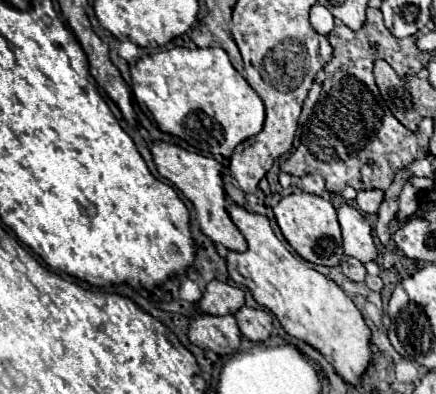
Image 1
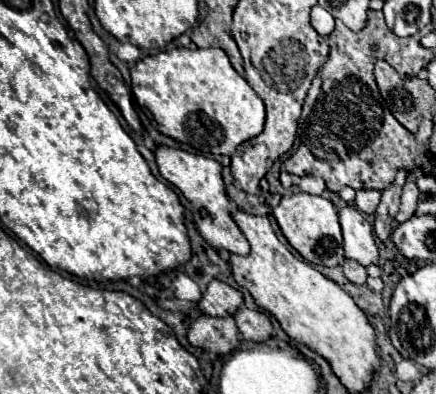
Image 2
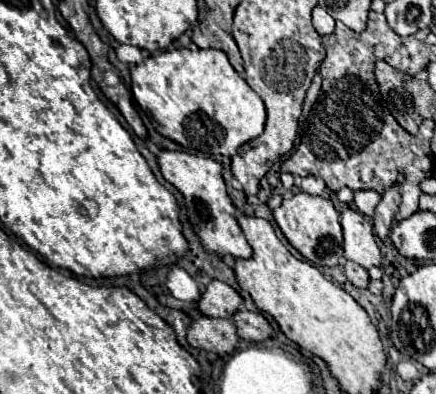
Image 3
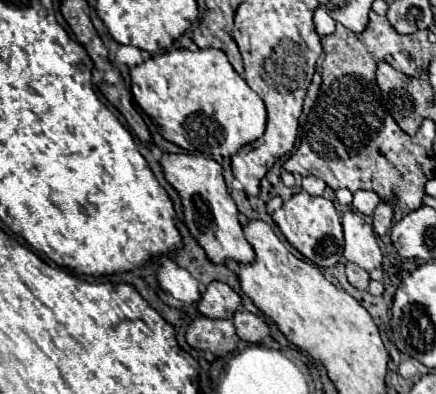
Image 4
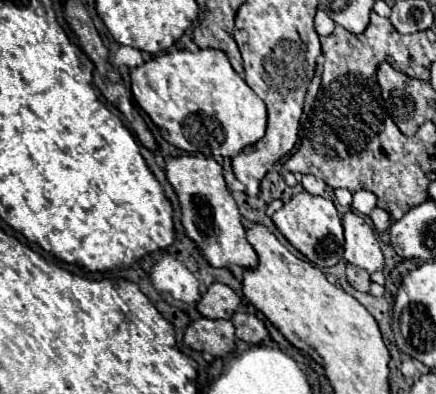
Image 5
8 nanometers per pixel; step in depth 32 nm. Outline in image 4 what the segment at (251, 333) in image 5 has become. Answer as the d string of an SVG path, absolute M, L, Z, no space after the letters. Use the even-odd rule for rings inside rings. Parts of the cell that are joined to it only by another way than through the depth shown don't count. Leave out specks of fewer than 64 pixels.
M246 310L236 312L234 318L232 318L232 322L236 326L238 338L244 340L244 342L260 344L270 334L270 328L266 326L266 322L262 318L258 318L256 314L250 314Z

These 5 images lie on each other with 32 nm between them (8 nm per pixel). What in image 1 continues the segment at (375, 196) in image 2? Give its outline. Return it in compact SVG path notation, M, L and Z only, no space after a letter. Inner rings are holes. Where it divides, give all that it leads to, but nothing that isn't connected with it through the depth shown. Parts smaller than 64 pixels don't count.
M360 190L356 196L356 204L366 214L376 214L384 192L382 190Z

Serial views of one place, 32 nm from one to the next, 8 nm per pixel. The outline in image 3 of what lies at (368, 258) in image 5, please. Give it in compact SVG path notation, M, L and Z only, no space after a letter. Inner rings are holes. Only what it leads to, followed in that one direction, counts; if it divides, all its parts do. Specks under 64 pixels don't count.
M346 208L342 212L340 224L344 230L344 258L360 264L366 270L380 266L382 254L376 244L372 224L352 208Z

